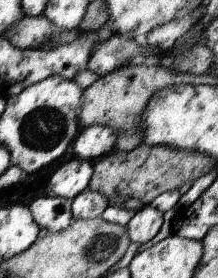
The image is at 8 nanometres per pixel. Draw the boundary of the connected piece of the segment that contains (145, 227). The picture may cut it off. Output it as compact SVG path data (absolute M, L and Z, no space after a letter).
M151 205L137 211L135 216L126 224L130 240L135 243L145 244L155 238L161 230L163 214L164 212L155 210Z

